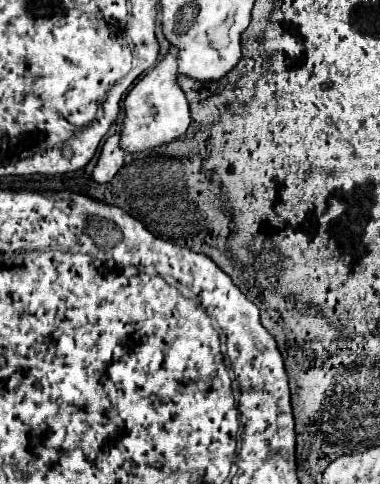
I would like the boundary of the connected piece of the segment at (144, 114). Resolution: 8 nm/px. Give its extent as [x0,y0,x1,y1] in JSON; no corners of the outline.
[119,48,189,154]

